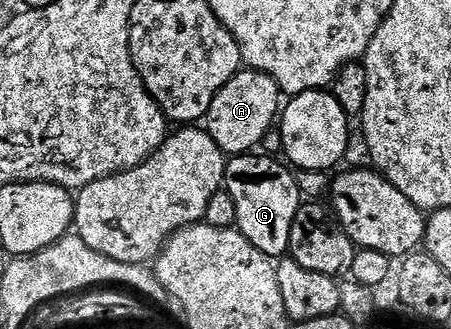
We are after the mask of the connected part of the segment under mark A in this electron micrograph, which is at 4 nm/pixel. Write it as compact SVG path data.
M242 69L223 85L223 89L219 89L215 101L211 101L211 109L207 109L203 127L226 156L244 155L260 148L257 146L264 141L265 134L272 127L274 130L282 103L281 90L272 77L262 71Z

